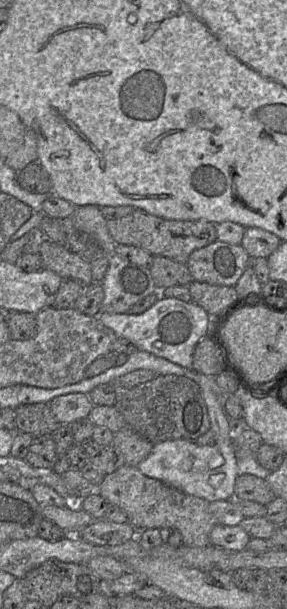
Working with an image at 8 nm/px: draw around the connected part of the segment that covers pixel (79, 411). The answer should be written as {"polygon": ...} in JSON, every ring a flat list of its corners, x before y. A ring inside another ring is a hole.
{"polygon":[[84,393,57,396,48,405,60,425,70,425,74,421,87,418,94,407,88,394]]}

